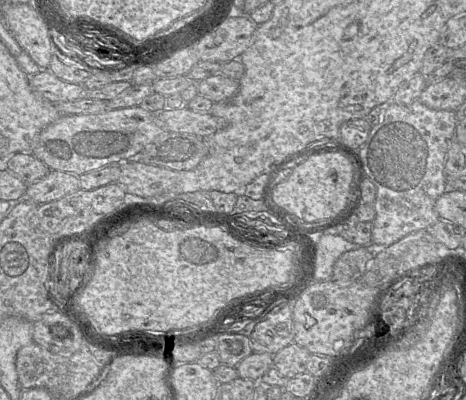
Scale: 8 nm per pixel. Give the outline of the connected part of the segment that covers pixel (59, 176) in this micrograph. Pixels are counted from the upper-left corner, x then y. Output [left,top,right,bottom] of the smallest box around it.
[25,170,80,204]

